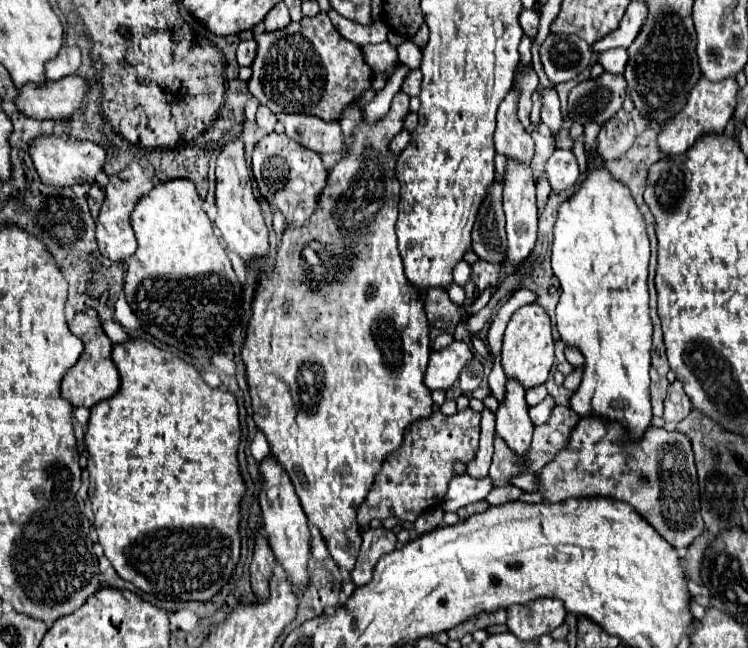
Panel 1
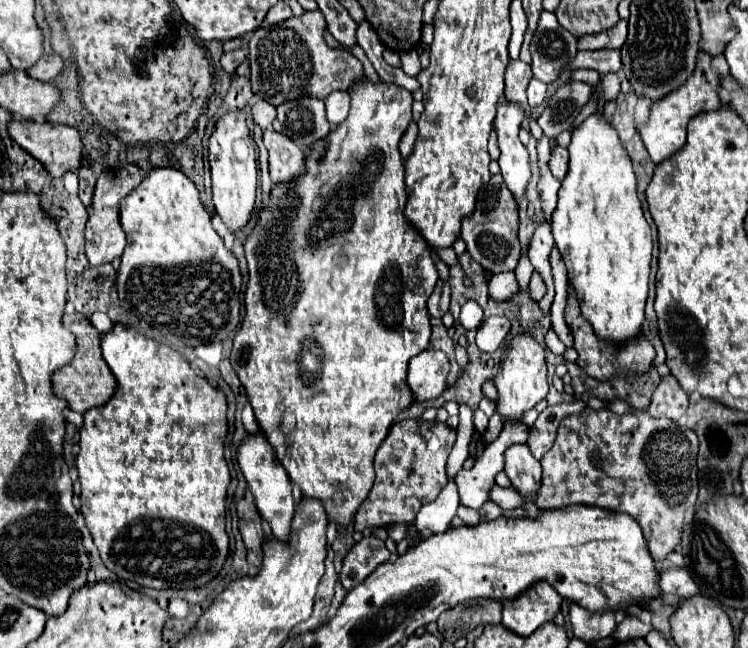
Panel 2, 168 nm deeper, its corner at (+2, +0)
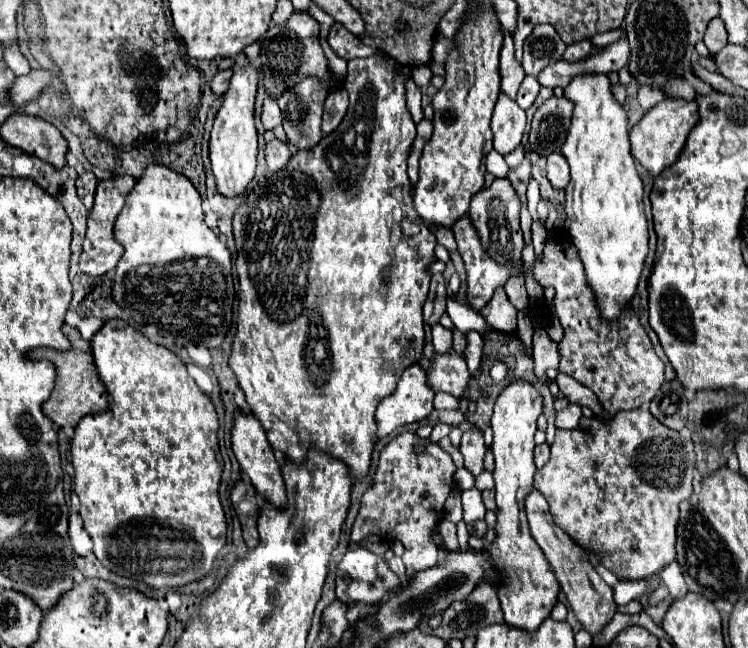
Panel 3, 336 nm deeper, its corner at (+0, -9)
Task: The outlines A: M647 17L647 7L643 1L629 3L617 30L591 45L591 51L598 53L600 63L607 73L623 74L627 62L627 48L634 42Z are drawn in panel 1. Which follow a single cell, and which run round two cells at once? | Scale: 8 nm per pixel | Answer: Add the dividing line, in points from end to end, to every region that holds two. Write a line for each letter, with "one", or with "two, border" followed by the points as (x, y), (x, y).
A: two, border (626, 48), (614, 47), (598, 53)

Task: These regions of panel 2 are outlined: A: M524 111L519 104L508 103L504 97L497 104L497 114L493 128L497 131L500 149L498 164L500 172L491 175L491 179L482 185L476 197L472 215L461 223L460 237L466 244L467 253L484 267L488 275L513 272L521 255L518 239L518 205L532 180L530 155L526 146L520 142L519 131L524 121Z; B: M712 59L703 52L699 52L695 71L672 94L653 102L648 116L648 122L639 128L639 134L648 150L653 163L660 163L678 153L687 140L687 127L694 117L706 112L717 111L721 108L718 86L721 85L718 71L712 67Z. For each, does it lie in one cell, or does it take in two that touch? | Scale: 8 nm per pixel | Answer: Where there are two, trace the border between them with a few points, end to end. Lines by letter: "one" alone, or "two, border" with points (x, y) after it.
A: two, border (499, 172), (508, 189), (517, 205)
B: one

